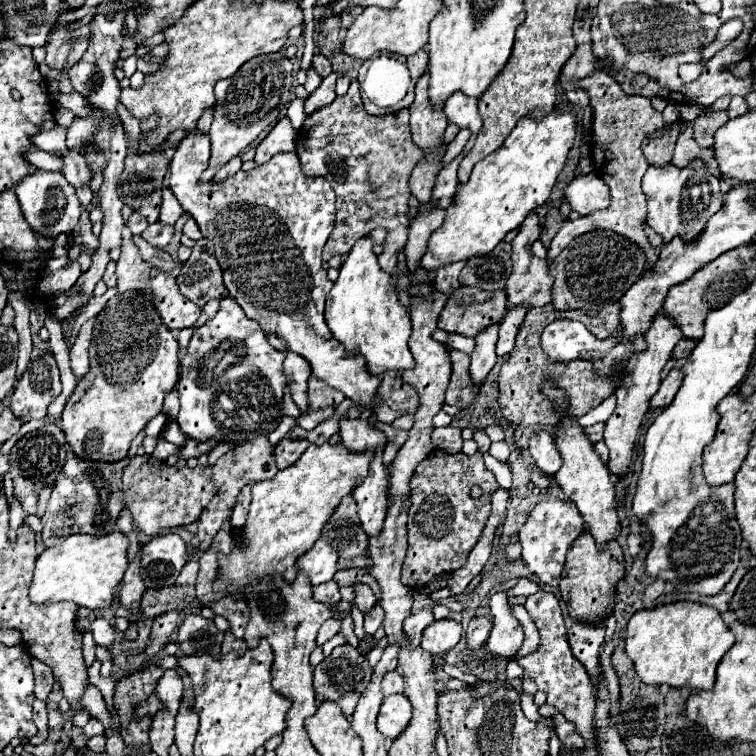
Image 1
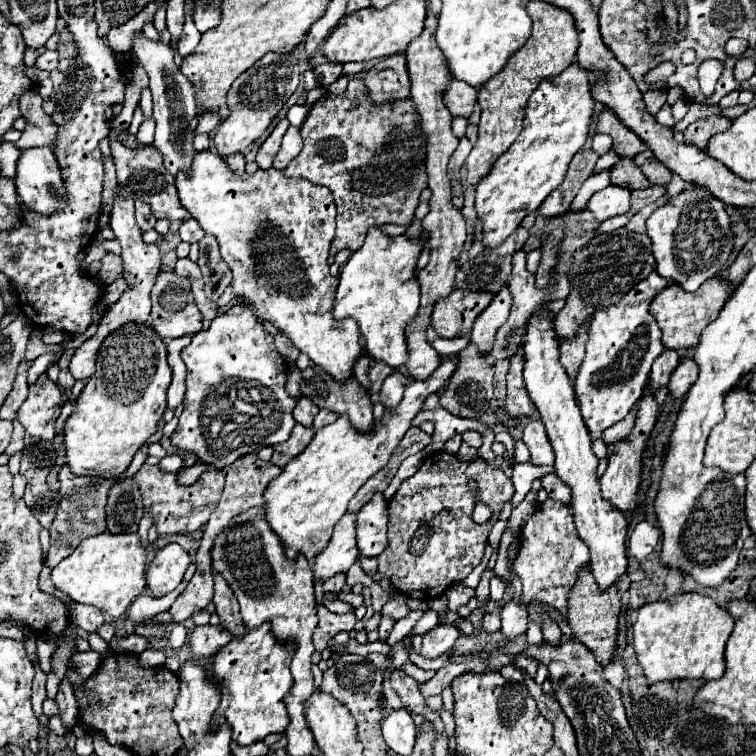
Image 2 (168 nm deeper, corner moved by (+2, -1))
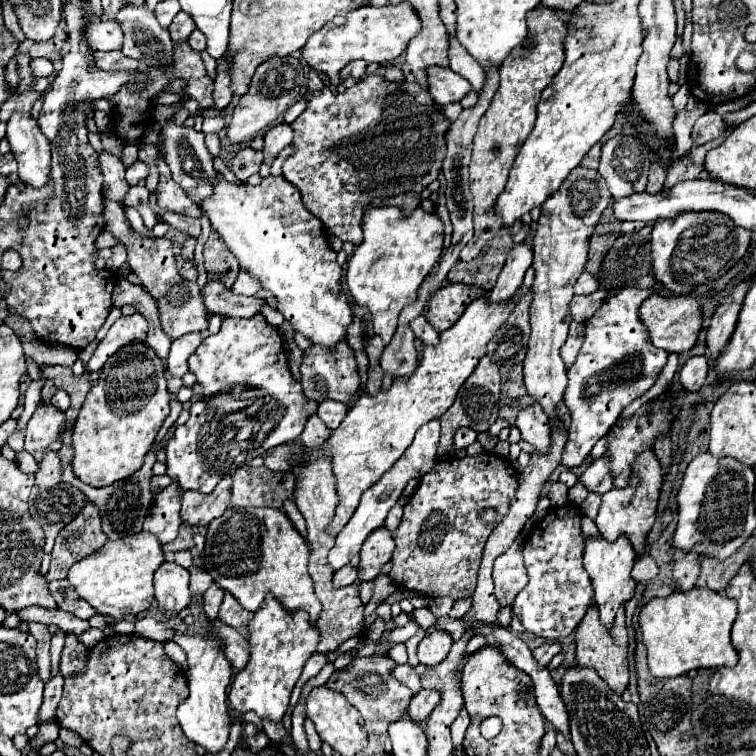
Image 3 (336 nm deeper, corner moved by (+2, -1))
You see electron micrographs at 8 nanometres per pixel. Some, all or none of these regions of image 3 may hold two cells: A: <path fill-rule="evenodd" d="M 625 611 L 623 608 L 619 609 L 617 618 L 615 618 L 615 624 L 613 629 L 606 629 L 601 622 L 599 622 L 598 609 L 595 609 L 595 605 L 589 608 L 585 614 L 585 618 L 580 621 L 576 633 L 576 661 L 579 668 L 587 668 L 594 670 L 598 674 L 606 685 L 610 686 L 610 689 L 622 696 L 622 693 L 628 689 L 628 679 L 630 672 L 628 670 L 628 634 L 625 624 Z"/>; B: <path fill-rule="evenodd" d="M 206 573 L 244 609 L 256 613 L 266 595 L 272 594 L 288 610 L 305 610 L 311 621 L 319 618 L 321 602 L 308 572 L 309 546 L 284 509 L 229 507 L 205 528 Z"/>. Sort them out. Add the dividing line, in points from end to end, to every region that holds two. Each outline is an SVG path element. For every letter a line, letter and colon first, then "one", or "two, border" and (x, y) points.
A: one
B: one

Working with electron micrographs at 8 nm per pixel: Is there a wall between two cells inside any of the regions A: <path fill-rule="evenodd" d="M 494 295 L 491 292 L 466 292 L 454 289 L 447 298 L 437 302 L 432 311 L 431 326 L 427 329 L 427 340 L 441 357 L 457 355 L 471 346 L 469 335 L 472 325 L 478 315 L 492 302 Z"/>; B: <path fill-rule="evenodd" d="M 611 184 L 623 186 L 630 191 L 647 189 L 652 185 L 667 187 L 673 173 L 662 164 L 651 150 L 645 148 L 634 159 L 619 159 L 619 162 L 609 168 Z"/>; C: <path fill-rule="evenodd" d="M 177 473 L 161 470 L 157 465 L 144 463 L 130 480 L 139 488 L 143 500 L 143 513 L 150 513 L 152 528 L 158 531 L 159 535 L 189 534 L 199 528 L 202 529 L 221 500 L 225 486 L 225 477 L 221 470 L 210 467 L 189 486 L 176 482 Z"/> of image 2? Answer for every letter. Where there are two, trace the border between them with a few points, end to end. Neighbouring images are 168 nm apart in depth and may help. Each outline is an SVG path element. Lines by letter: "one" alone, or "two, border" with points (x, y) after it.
A: two, border (431, 325), (442, 337), (449, 338), (468, 335)
B: two, border (633, 159), (635, 165), (652, 184)
C: one

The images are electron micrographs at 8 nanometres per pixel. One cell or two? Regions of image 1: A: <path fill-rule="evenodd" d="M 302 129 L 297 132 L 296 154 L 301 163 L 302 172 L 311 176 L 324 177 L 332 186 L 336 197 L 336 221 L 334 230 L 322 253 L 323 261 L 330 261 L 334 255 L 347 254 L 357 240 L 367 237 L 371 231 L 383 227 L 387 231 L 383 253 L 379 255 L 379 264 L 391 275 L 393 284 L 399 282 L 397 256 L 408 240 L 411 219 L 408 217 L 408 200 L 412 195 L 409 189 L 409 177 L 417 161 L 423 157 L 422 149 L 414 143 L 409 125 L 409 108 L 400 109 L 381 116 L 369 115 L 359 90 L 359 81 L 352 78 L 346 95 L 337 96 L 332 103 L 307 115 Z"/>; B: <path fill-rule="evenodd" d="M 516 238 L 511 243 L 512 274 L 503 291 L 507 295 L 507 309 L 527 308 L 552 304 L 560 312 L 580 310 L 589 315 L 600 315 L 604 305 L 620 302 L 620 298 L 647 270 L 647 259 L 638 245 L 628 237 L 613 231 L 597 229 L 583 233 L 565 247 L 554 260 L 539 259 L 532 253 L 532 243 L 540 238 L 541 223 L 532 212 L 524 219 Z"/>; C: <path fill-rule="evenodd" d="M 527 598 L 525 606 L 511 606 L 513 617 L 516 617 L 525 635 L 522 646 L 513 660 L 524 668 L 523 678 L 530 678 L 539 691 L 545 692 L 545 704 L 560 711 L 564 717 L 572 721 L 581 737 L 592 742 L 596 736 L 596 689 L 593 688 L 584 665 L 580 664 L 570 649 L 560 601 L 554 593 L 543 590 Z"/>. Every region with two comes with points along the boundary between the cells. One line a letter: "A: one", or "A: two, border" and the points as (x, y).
A: one
B: two, border (550, 261), (548, 263), (548, 271), (553, 280), (551, 303)
C: two, border (525, 606), (524, 608), (535, 625), (540, 641), (535, 650), (522, 656), (517, 662)

